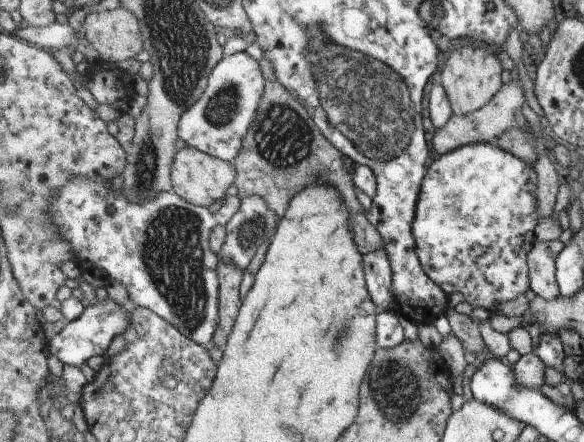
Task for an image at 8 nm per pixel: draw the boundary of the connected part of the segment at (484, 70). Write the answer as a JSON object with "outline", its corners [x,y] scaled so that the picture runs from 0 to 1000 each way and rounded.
{"outline":[[[789,102],[774,120],[765,122],[753,183],[774,235],[776,258],[798,262],[834,240],[836,231],[841,231],[842,222],[856,210],[856,199],[861,195],[860,163],[863,163],[863,149],[856,131],[836,109]]]}

